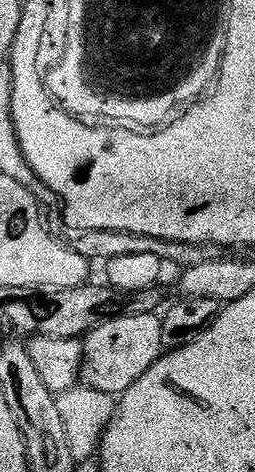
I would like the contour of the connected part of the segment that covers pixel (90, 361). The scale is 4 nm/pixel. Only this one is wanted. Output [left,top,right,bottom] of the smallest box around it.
[81,315,163,397]

